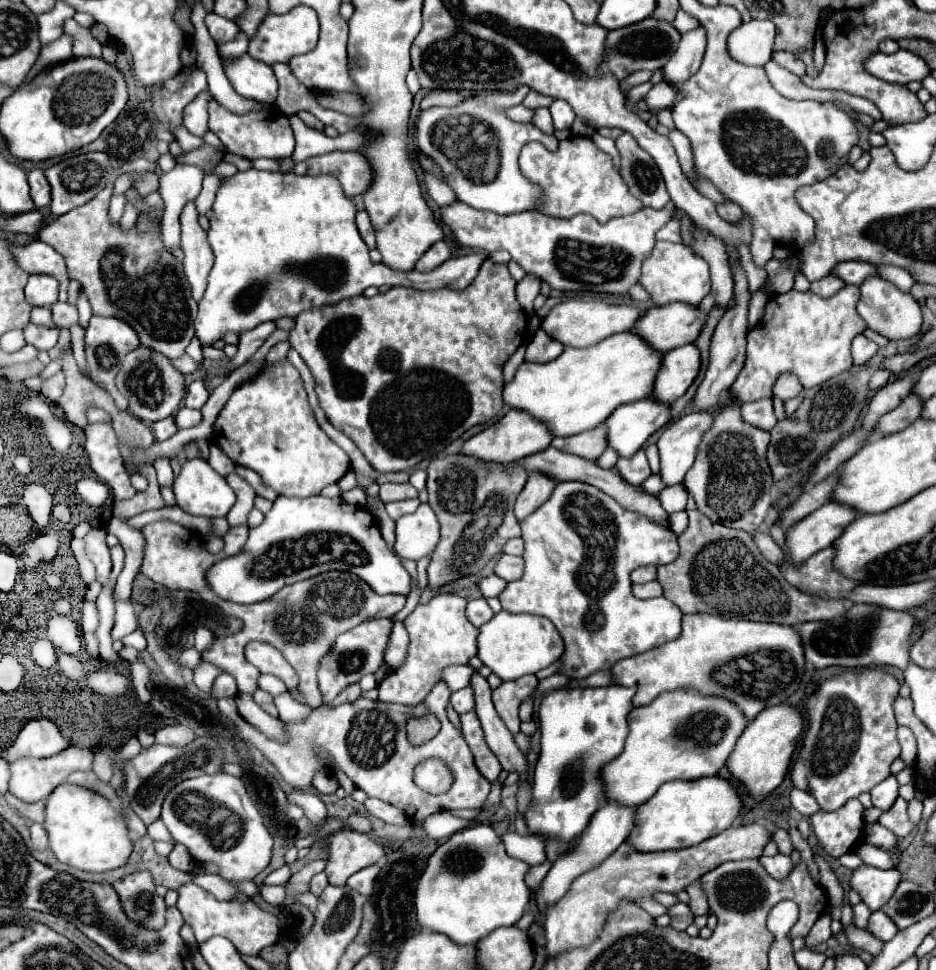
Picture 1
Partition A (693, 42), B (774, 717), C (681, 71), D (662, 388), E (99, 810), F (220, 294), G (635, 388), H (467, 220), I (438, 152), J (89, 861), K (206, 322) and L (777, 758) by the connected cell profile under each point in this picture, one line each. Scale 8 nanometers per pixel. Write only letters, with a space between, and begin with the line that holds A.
A C
B L
D
E J
F K
G
H
I

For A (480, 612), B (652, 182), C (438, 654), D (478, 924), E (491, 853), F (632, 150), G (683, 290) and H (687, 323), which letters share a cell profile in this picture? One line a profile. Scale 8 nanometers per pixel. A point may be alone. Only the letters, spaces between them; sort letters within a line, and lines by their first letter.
A
B F
C
D E
G
H

